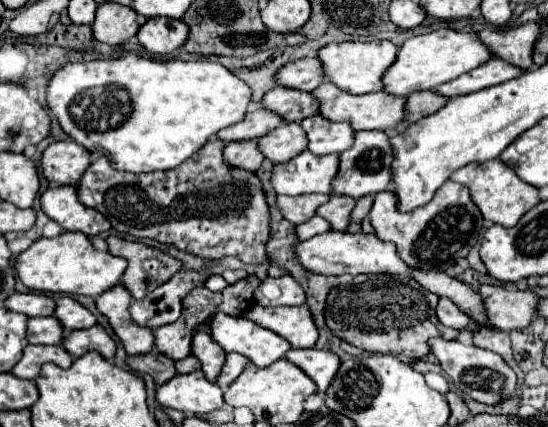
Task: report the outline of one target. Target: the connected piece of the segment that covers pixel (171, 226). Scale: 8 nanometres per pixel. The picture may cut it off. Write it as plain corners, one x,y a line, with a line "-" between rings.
212,138
178,168
152,174
116,172
108,158
100,156
82,174
76,194
84,206
102,212
120,234
170,244
206,260
236,256
246,264
262,264
268,258
266,242
270,238
262,184
254,172
224,168
222,150
224,144

